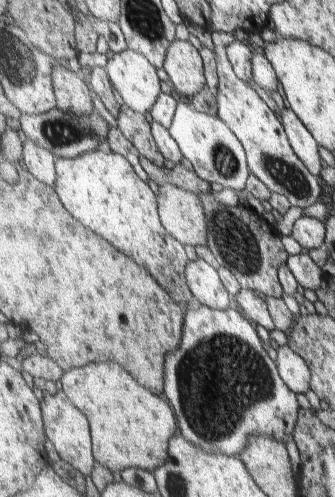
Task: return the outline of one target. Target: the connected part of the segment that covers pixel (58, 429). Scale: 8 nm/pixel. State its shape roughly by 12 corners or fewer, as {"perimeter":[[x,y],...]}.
{"perimeter":[[63,388],[41,401],[59,457],[91,476],[88,416]]}

